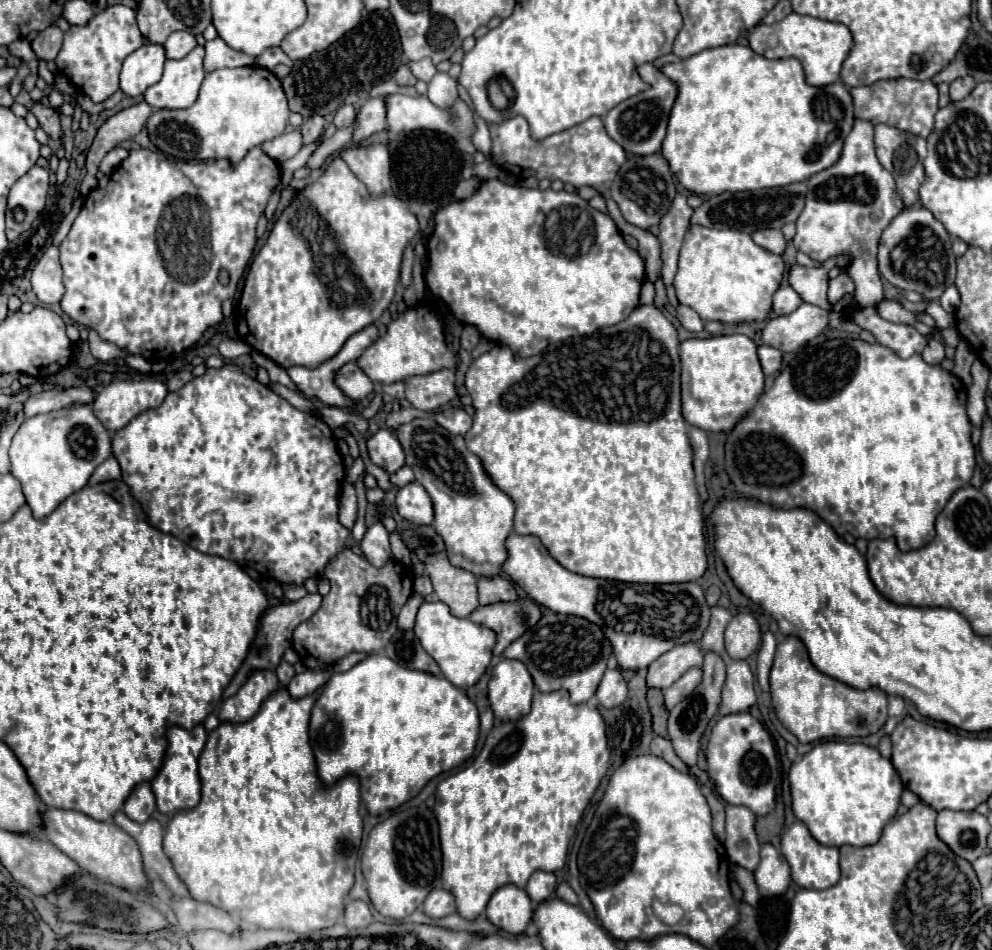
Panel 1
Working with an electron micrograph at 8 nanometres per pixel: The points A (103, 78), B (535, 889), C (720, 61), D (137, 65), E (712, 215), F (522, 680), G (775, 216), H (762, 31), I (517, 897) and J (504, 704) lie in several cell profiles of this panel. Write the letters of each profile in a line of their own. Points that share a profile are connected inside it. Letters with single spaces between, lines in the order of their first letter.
A
B
C
D
E G
F J
H
I

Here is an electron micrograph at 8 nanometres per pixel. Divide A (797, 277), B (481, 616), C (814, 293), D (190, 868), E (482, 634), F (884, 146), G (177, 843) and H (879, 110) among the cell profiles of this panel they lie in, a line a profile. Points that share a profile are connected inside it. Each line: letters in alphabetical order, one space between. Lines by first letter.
A C
B
D G
E
F
H

